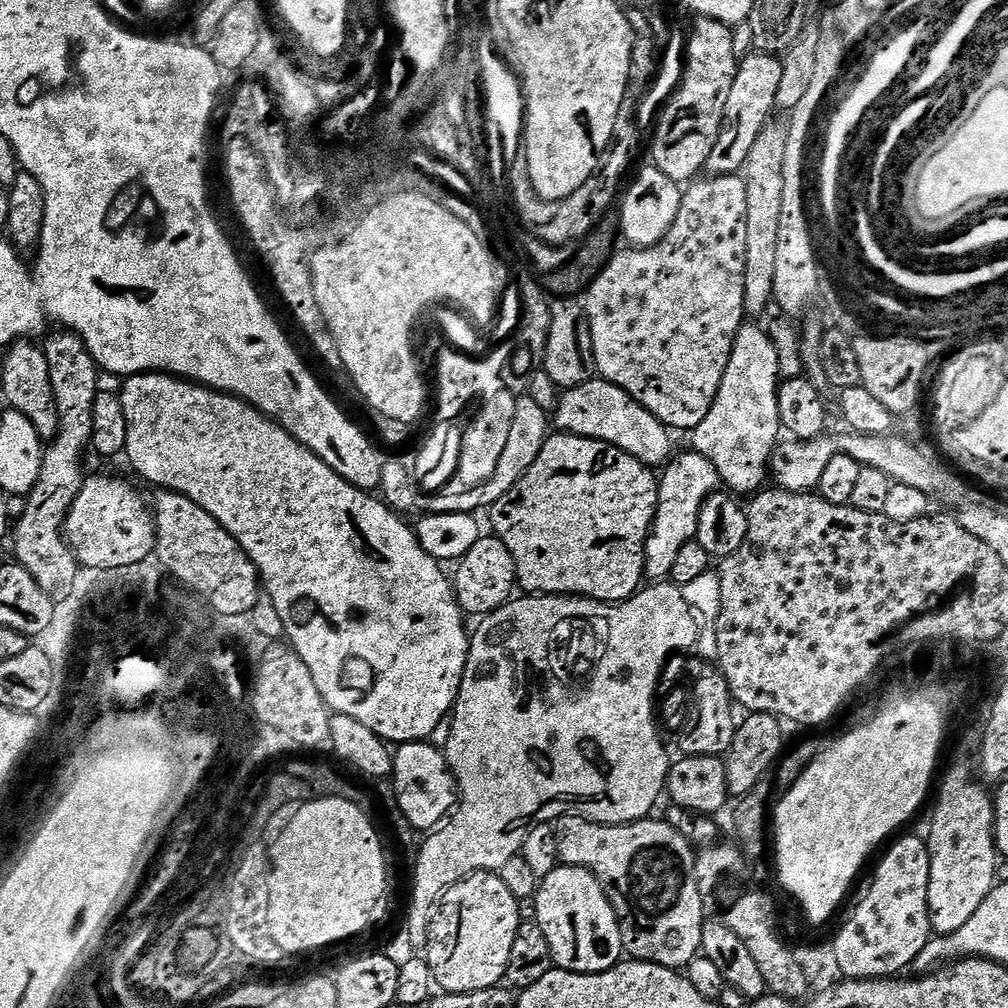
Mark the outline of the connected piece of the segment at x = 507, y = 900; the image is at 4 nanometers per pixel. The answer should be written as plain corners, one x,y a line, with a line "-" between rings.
476,872
454,885
440,901
432,917
432,923
428,925
426,959
432,967
436,988
451,994
481,992
497,987
505,979
510,952
519,932
522,921
520,906
521,901
507,889
506,883
496,872

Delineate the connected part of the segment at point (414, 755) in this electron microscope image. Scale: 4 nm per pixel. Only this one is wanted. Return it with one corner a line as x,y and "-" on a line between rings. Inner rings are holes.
432,742
399,745
392,757
390,781
397,792
398,812
408,818
416,830
432,830
443,825
457,807
456,777
448,769
448,760
443,751
439,747
435,748

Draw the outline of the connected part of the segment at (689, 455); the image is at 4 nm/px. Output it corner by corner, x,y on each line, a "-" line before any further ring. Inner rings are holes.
687,450
675,457
663,469
658,483
658,506
652,528
648,531
648,541
644,547
644,575
649,581
664,582
669,579
674,570
674,562
682,546
686,546
696,538
698,518
702,506
708,498
721,487
722,481
715,466
702,453

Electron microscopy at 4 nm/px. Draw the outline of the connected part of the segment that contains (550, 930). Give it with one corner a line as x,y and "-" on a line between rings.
561,866
539,881
534,895
536,914
534,920
542,928
550,950
552,963
557,968
565,968
567,972
605,972
621,963
625,955
622,946
622,930
620,920
612,905
613,897
601,886
600,880
583,866

